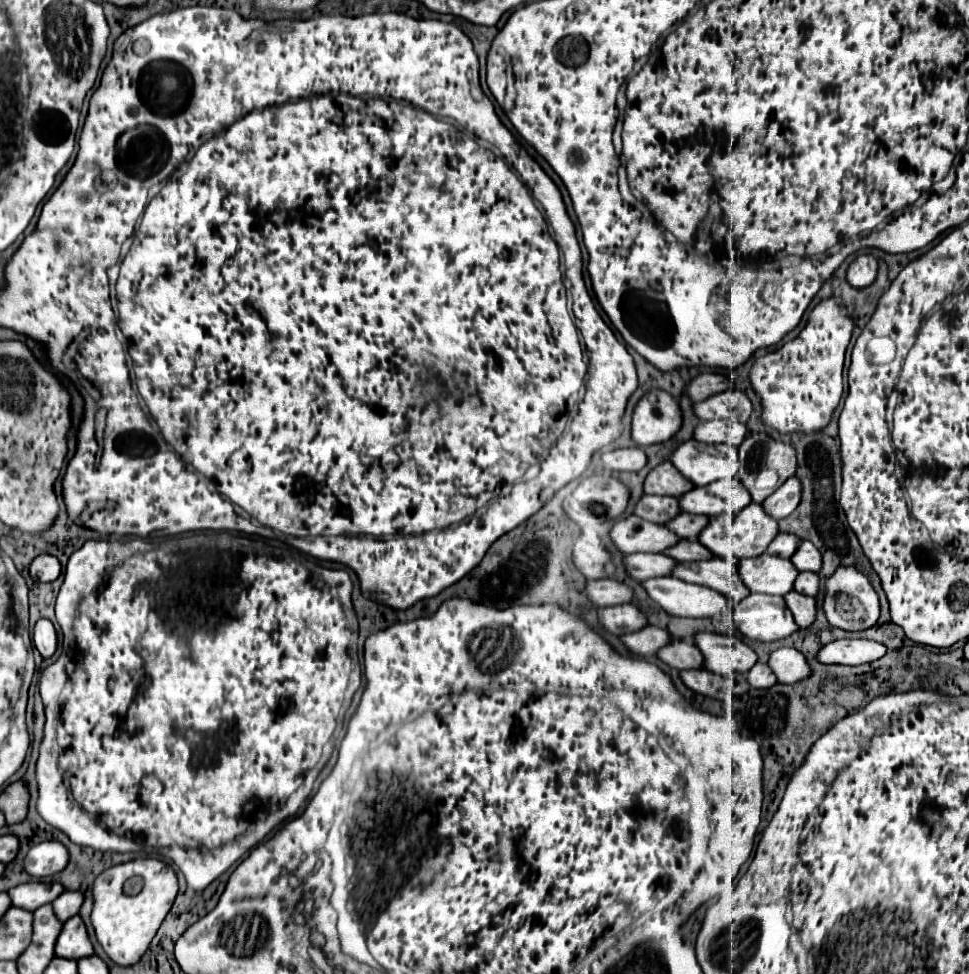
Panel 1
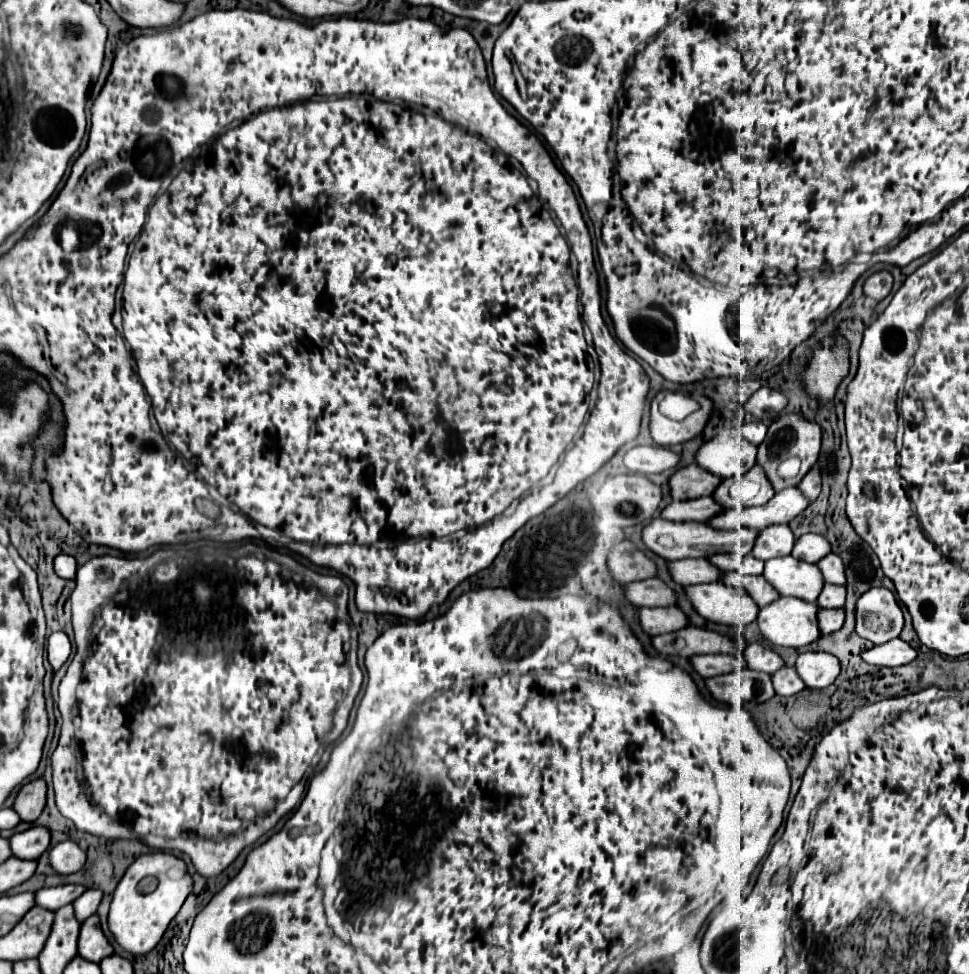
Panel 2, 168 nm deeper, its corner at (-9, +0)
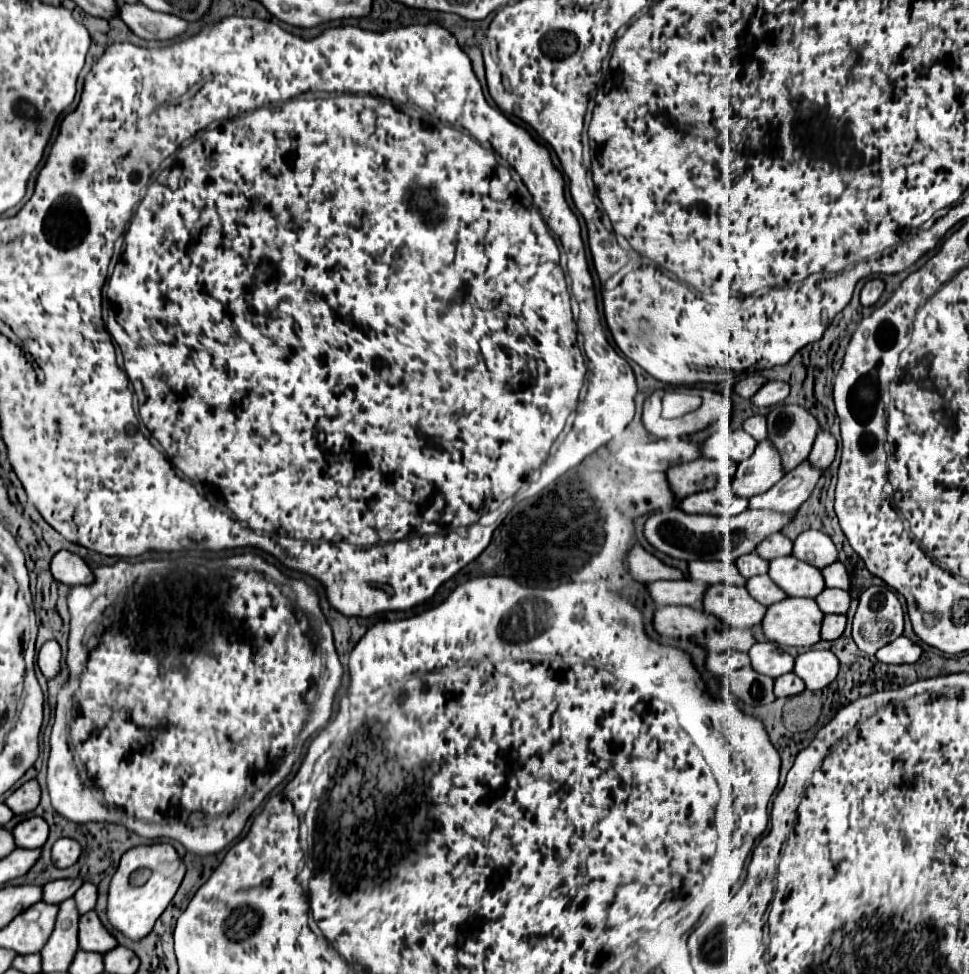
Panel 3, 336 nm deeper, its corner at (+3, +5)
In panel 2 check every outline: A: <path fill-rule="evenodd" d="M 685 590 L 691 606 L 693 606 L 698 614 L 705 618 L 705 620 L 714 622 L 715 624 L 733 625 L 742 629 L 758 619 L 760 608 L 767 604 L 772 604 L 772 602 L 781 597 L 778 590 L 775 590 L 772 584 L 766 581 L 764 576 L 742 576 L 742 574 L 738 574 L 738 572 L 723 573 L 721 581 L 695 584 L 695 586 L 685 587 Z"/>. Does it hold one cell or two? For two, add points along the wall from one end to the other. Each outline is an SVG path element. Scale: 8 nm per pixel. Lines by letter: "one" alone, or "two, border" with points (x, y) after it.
A: two, border (721, 581), (728, 585), (742, 587), (760, 607)

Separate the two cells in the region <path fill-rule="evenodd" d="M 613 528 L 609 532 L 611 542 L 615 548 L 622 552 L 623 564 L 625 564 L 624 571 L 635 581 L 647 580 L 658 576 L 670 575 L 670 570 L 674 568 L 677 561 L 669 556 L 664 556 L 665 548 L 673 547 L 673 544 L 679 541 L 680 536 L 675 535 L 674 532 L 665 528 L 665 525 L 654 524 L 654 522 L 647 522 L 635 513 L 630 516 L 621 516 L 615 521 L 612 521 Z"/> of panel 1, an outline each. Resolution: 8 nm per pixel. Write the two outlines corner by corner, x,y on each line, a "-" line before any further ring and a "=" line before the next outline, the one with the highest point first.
635,513
621,516
612,521
609,532
615,548
625,554
663,553
665,548
673,547
680,536
665,528
665,525
647,522
=
642,553
625,554
623,556
624,571
635,581
647,580
658,576
670,575
677,561
663,553

